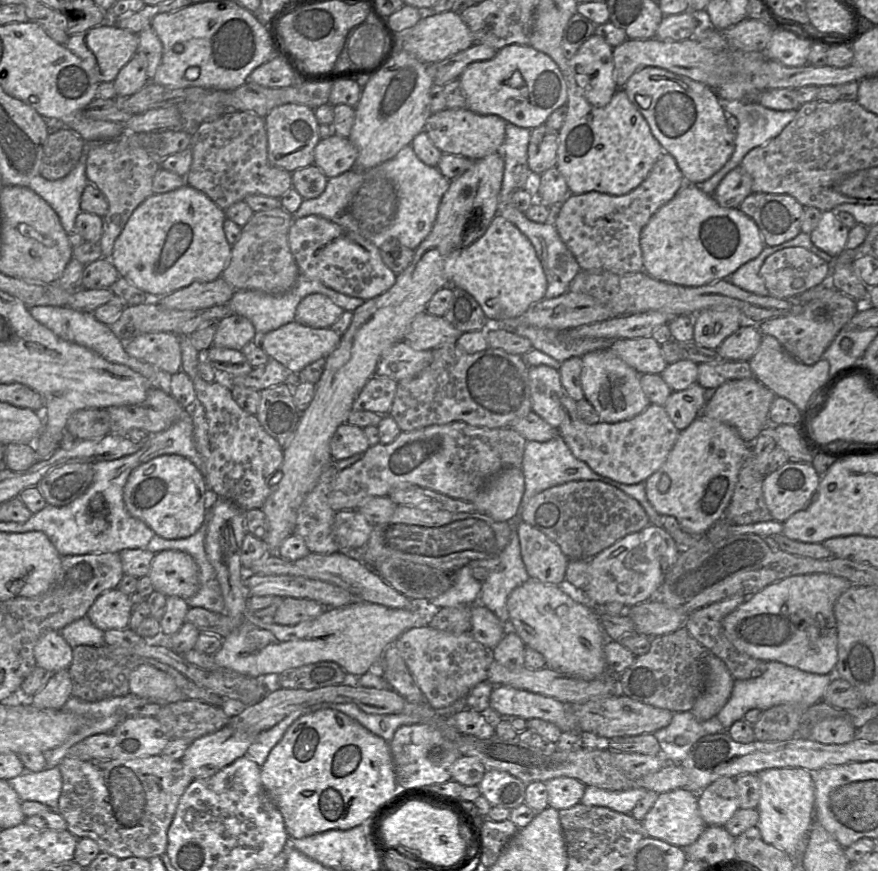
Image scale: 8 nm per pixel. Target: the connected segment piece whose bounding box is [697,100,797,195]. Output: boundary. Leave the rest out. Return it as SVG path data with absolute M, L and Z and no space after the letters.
M721 100L721 106L726 114L731 114L738 120L738 133L735 138L735 150L726 164L712 177L697 186L706 194L713 195L721 180L727 173L740 166L742 159L752 149L762 146L777 137L783 129L795 118L796 110L777 111L768 109L757 102L741 102L738 100Z

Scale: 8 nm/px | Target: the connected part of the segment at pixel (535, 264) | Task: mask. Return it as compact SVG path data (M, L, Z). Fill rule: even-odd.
M498 214L480 238L465 249L450 255L445 264L445 273L448 285L470 293L492 324L524 314L533 304L545 298L548 285L543 266L531 241L513 223Z

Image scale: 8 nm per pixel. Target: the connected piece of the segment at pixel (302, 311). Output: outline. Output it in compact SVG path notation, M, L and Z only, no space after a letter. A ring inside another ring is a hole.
M314 293L299 302L295 321L311 328L330 328L343 312L344 310L329 297Z

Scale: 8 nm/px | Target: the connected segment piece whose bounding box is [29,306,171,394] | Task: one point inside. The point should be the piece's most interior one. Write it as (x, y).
(82, 328)

